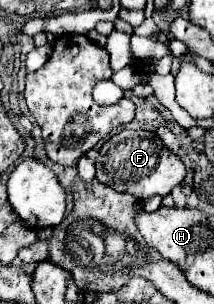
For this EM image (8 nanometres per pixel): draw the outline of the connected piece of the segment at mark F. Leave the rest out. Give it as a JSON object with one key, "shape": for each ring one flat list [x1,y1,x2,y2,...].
{"shape":[[120,131,100,147,96,159,96,177,114,191,132,193,138,199,150,195,168,195,172,187,180,185,186,175,184,163,170,153,164,143,150,131]]}

